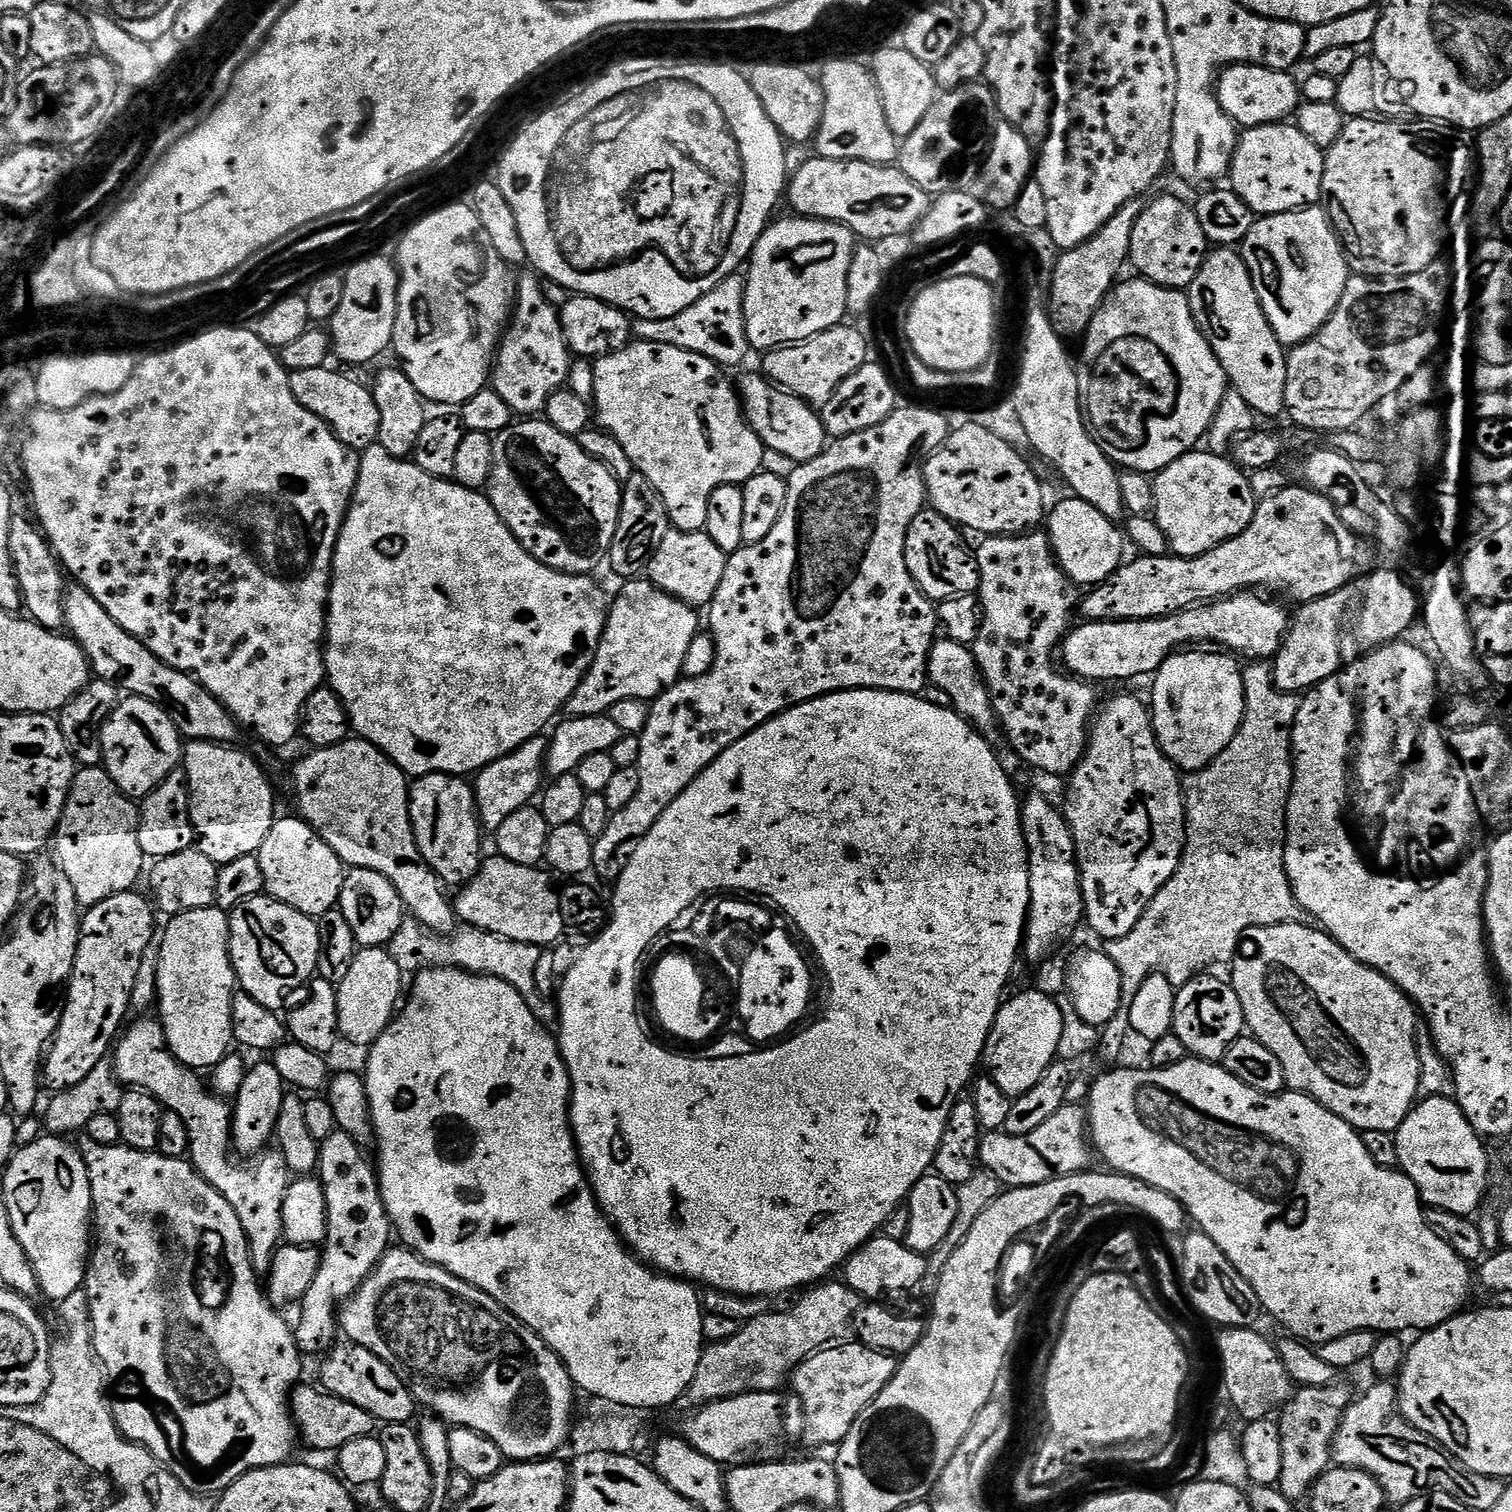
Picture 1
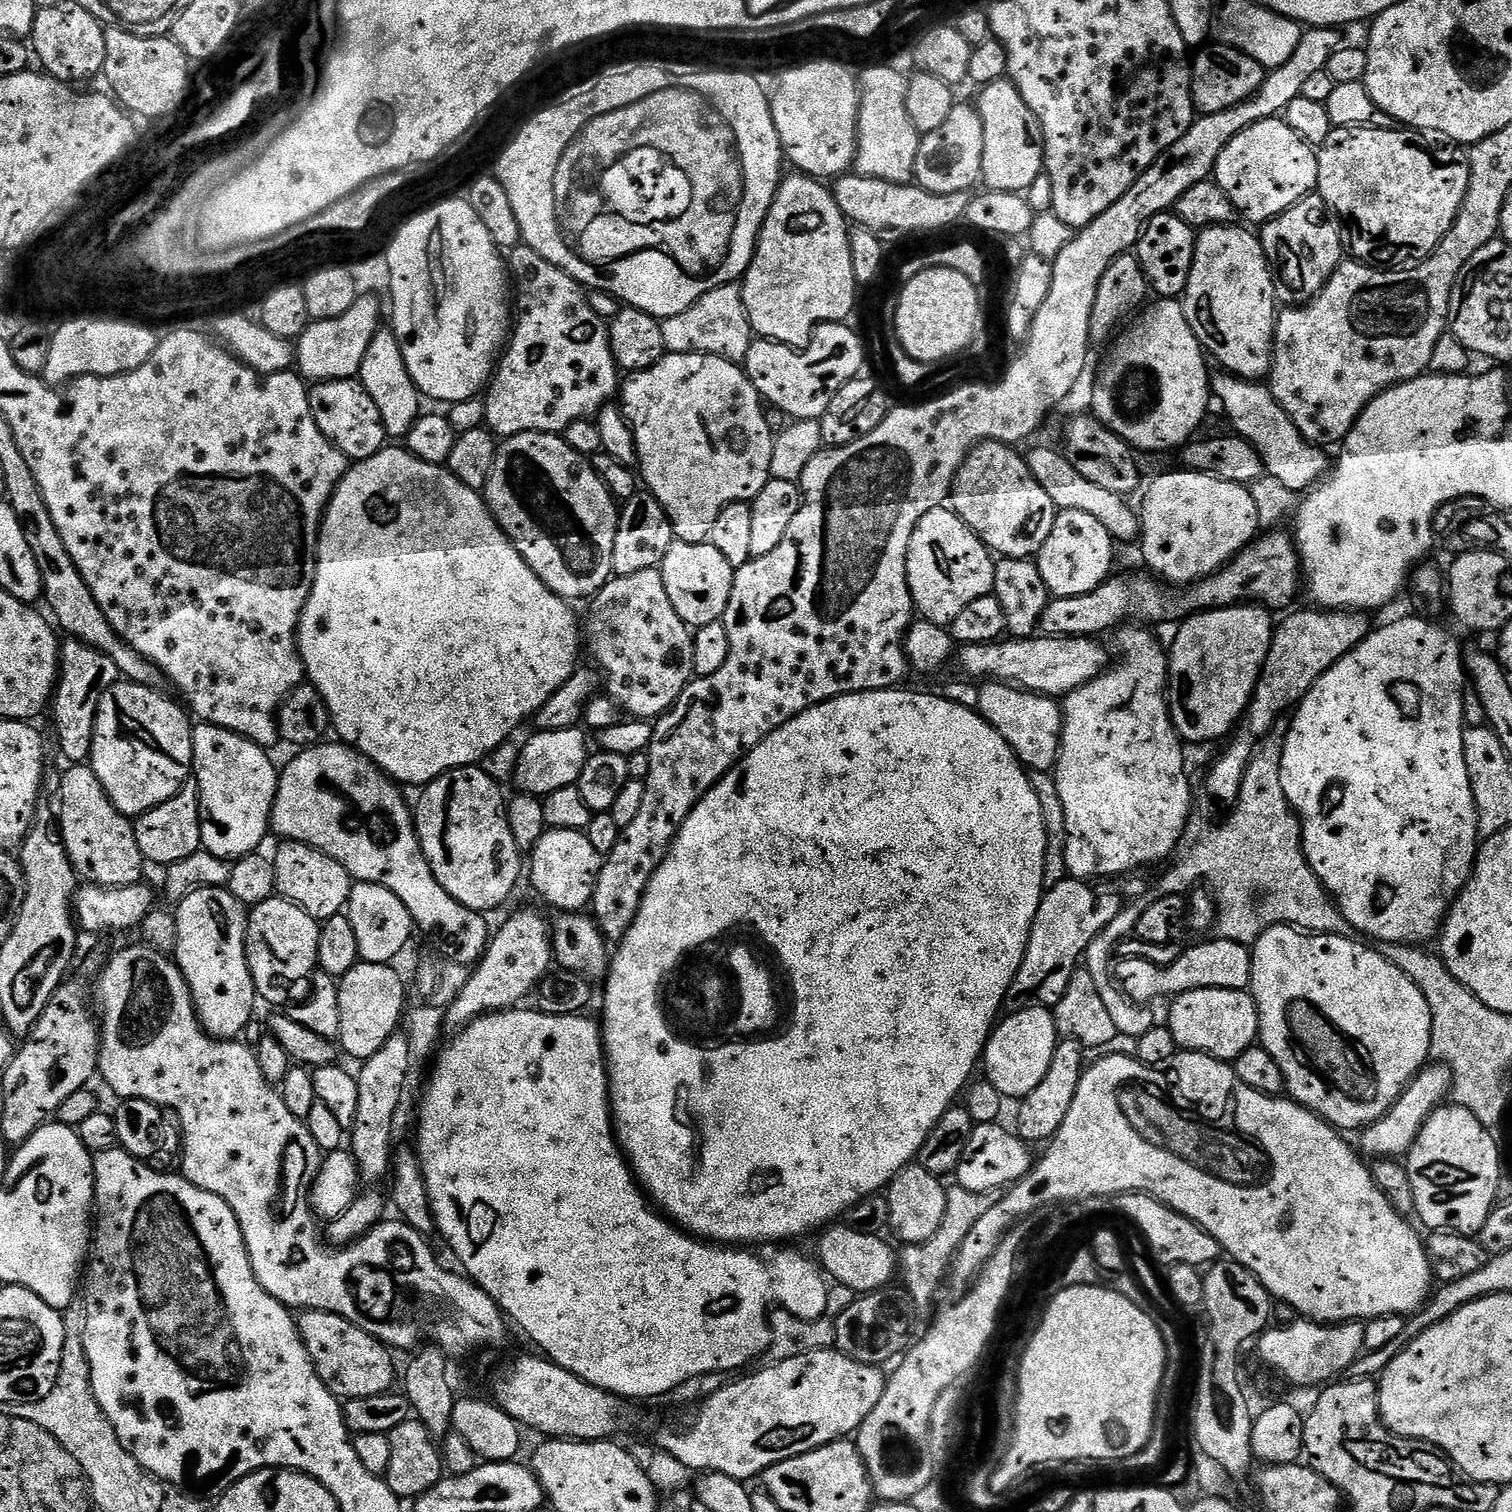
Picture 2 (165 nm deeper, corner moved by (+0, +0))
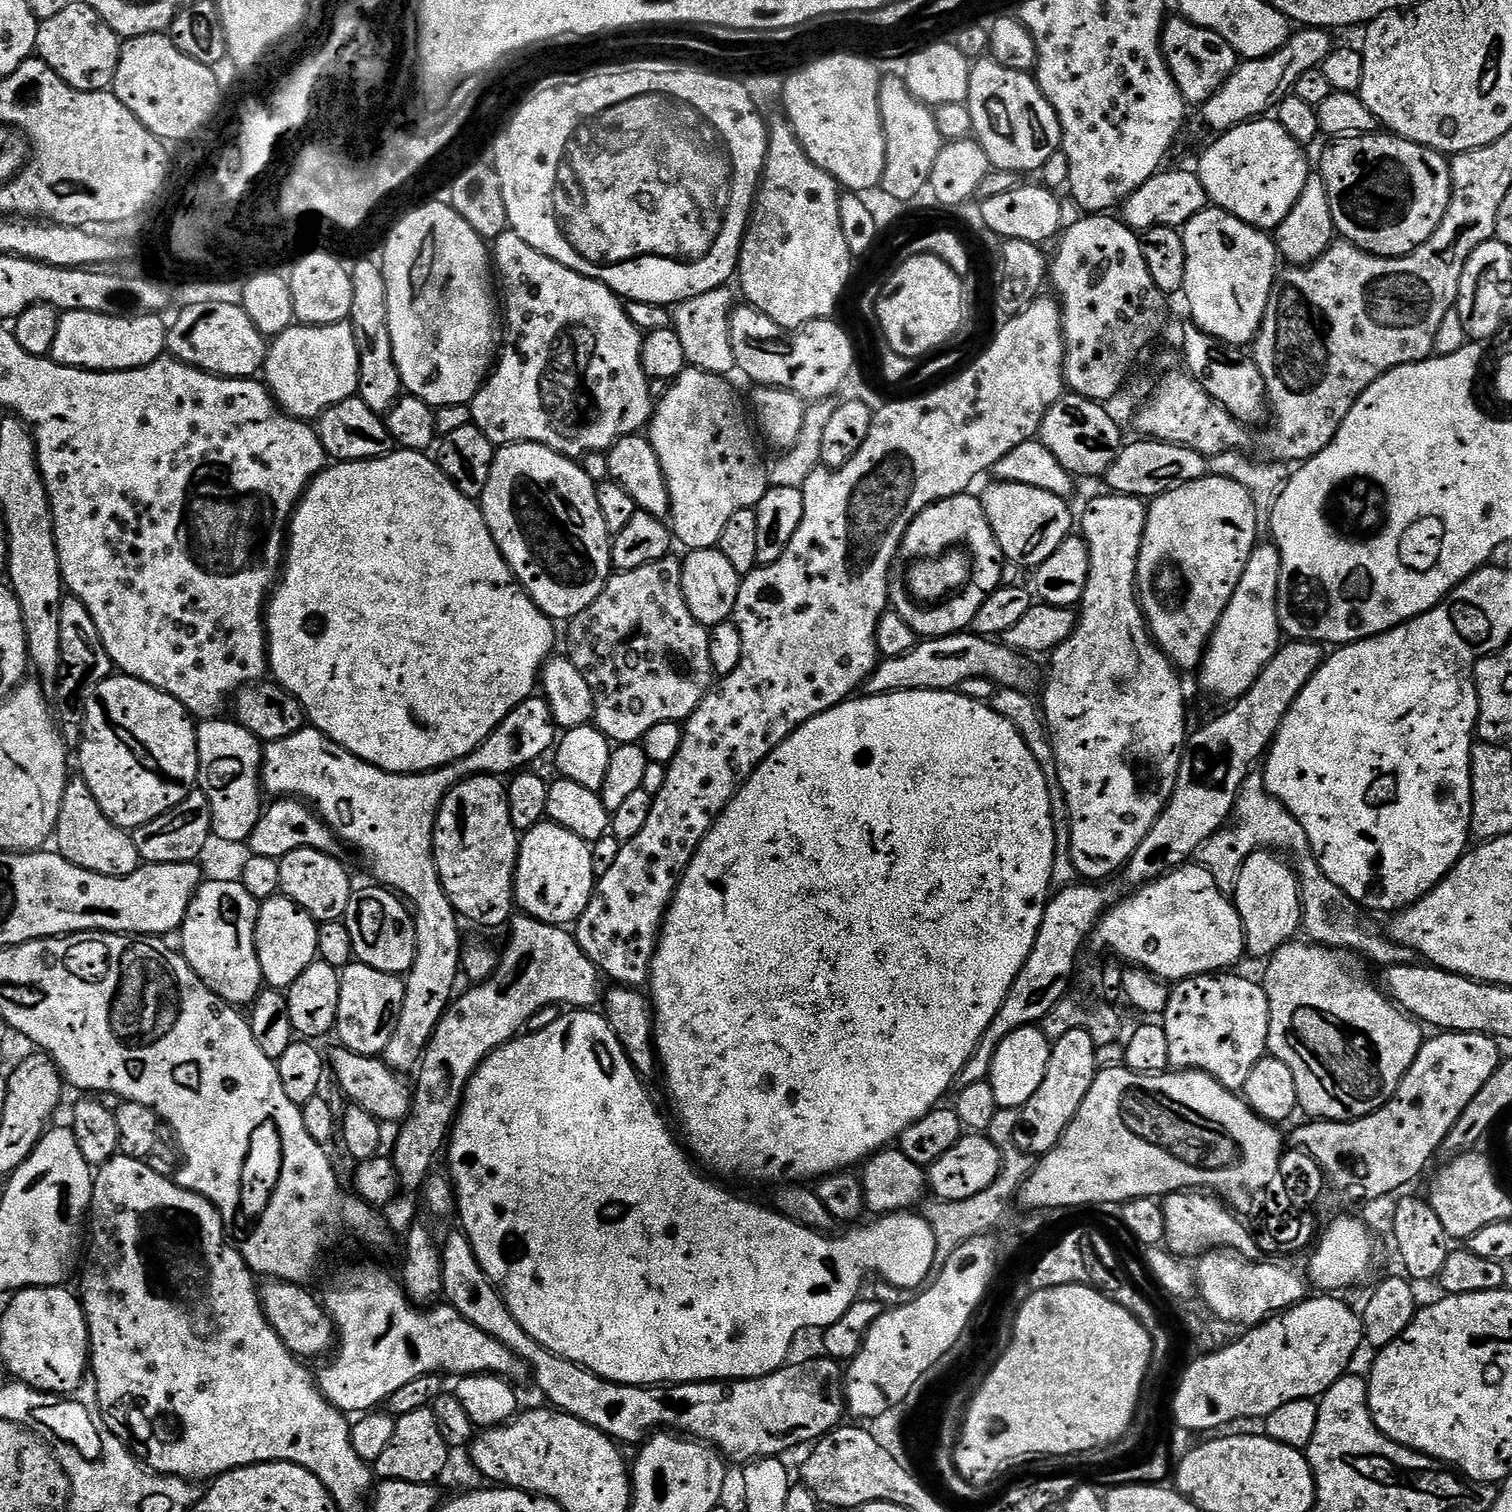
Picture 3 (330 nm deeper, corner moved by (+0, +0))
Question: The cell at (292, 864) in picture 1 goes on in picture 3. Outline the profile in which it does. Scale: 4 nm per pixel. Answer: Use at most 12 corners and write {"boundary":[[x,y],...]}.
{"boundary":[[290,850],[280,892],[317,922],[343,920],[354,891],[330,852]]}

